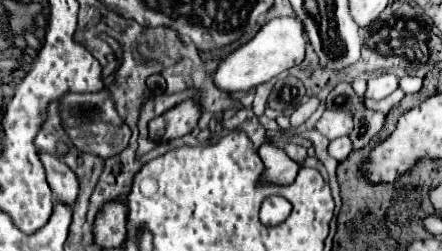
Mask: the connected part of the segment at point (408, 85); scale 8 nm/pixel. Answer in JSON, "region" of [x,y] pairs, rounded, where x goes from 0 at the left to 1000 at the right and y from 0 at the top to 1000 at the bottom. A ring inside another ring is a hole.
{"region":[[[912,303],[903,319],[903,351],[916,367],[916,375],[943,375],[952,359],[952,335],[957,319],[952,311],[934,311],[934,303]]]}

